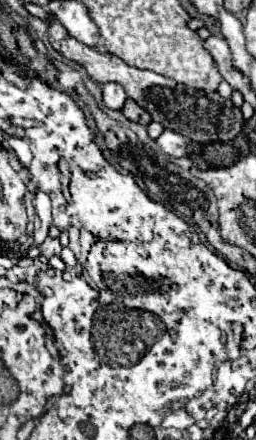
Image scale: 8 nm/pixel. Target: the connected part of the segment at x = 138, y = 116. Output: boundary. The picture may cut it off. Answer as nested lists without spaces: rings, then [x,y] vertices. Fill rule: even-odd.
[[[132,98],[126,100],[122,112],[124,112],[124,116],[126,116],[128,120],[132,120],[132,122],[140,122],[140,124],[150,124],[150,122],[152,122],[150,114],[148,114],[142,106],[138,106],[136,102],[132,102]]]

